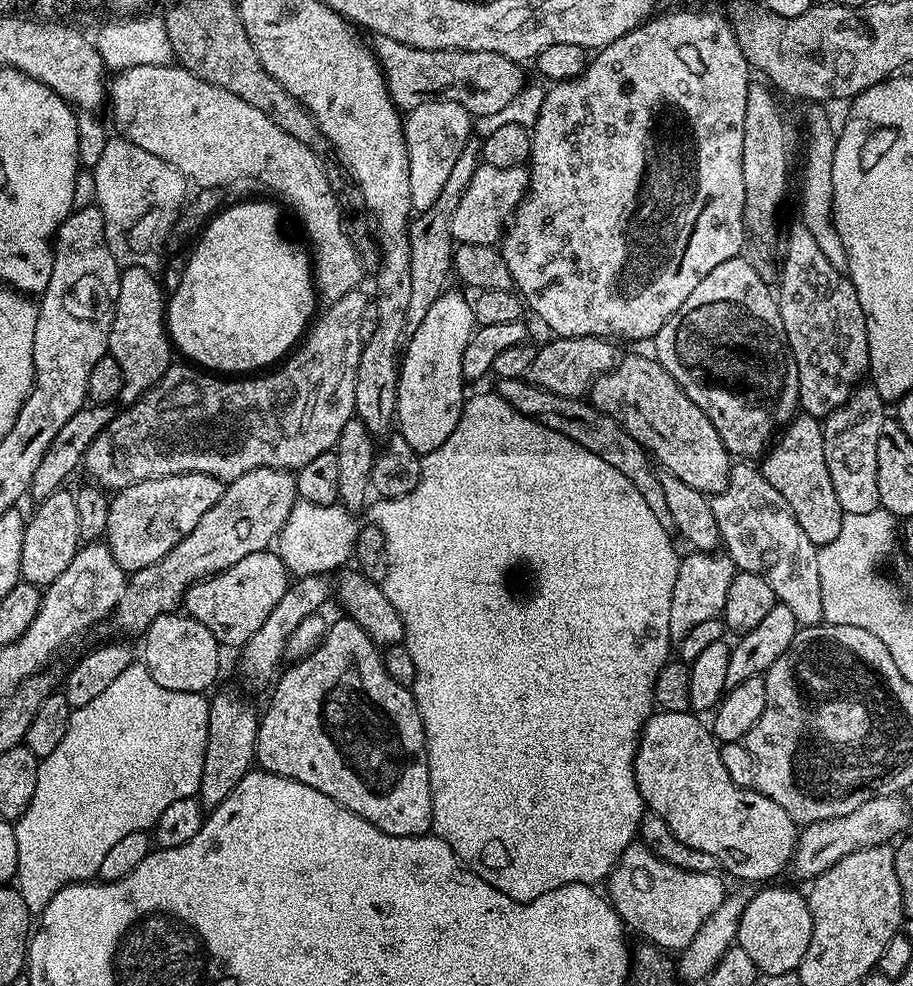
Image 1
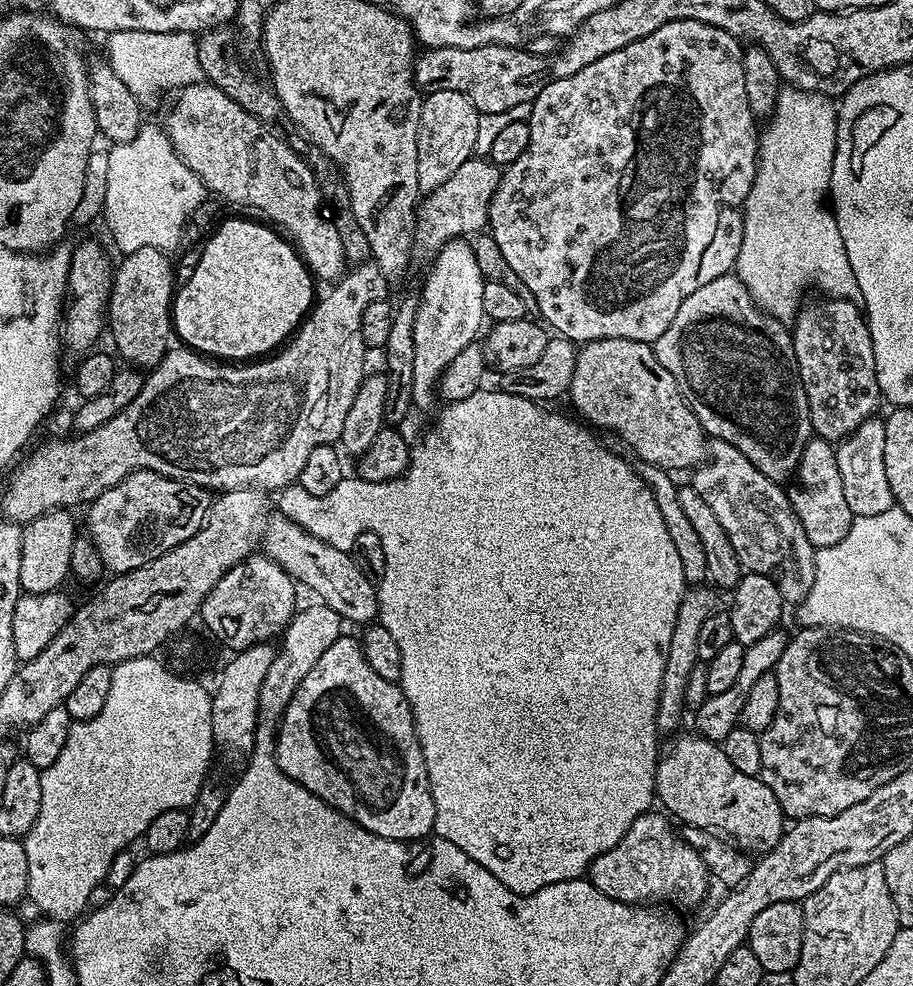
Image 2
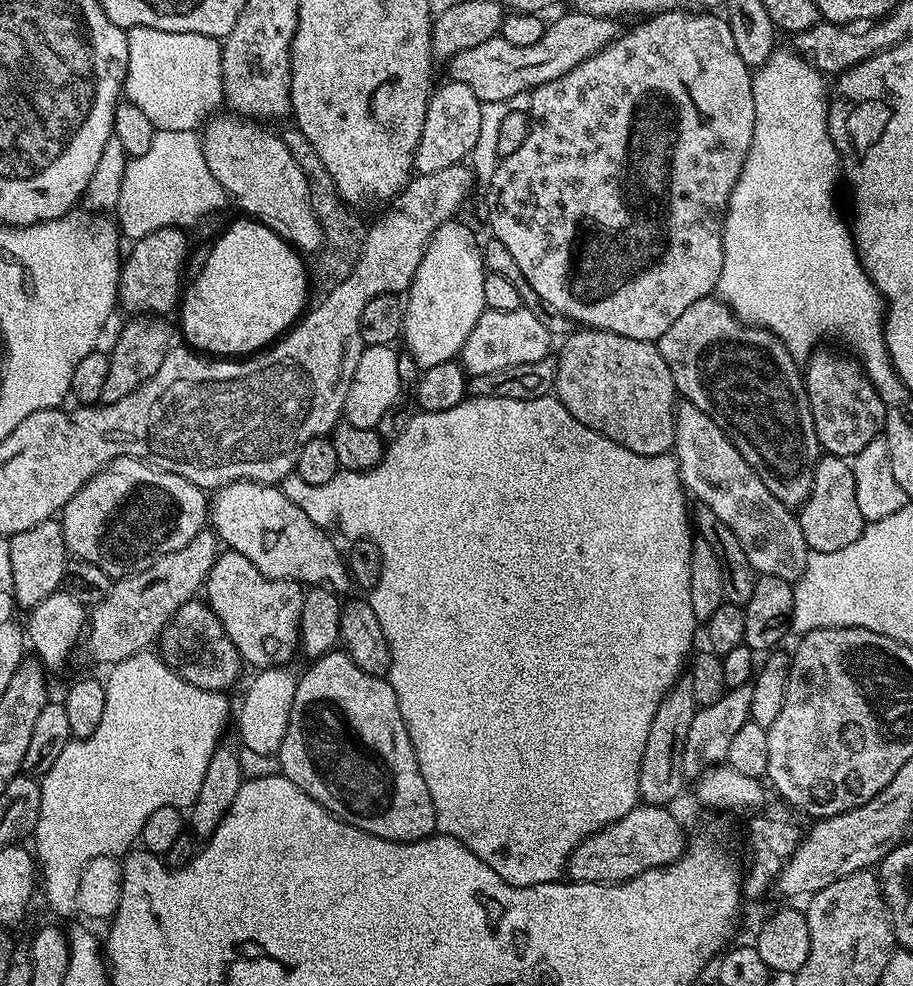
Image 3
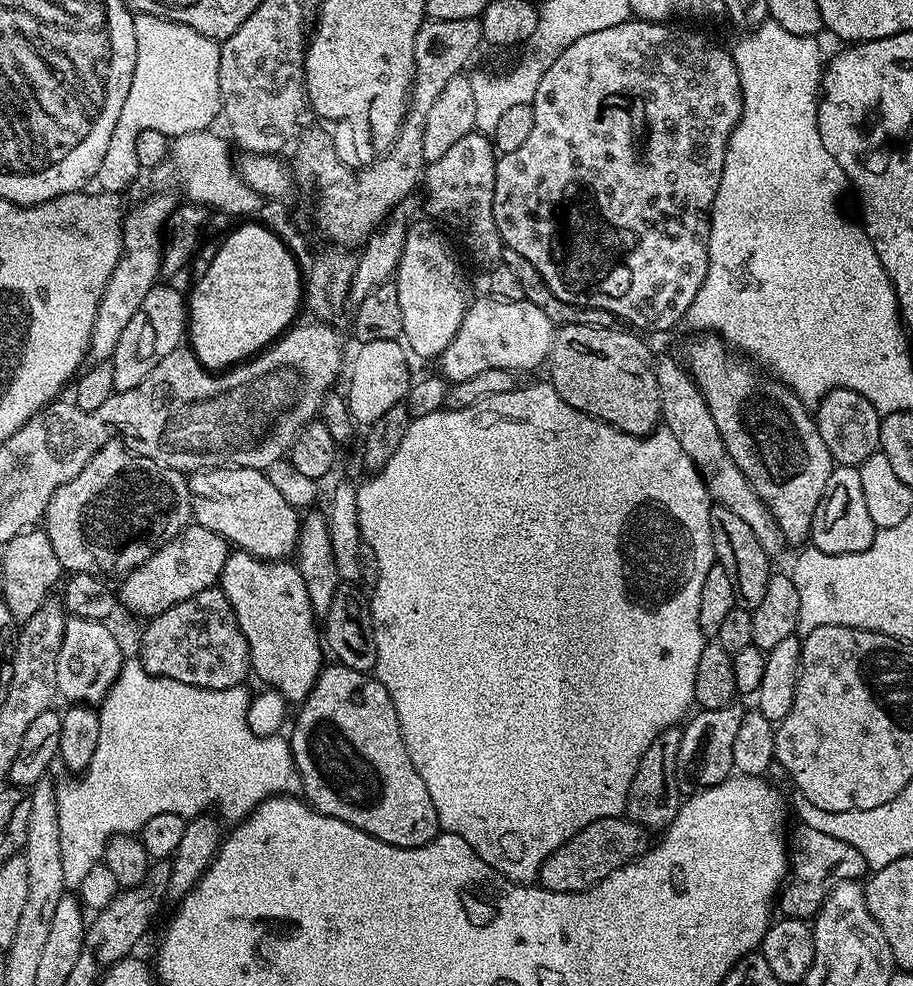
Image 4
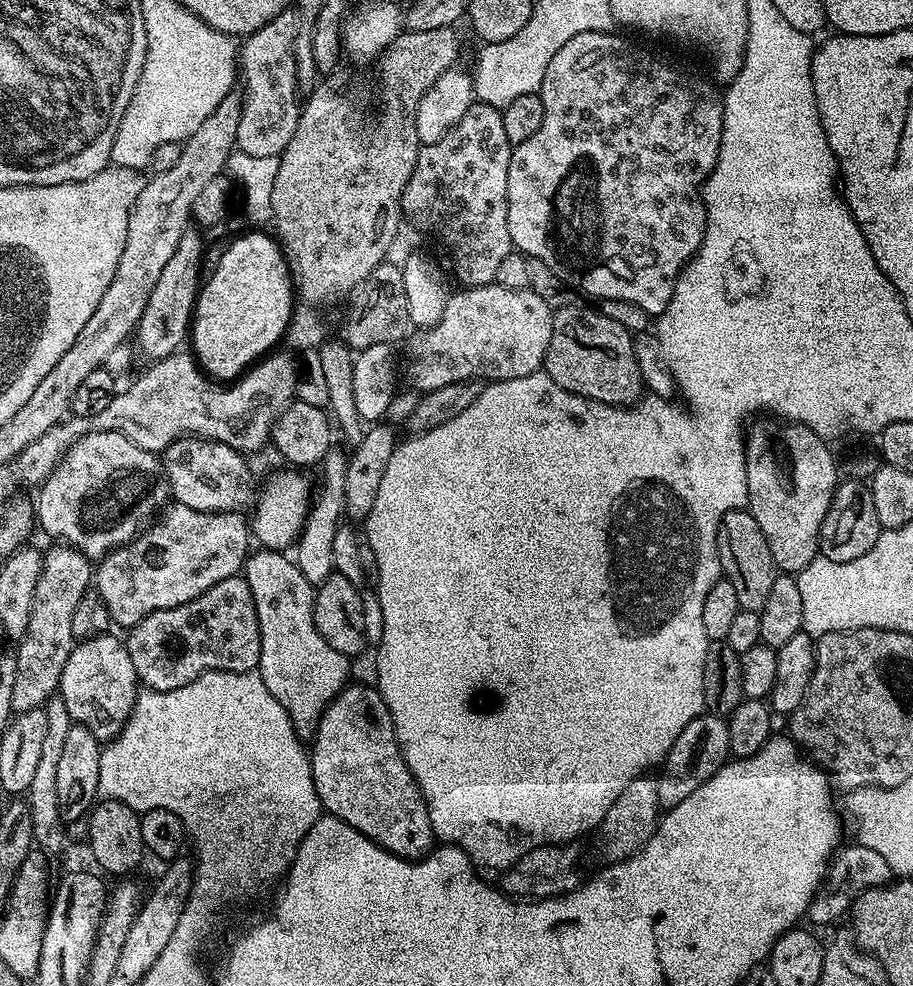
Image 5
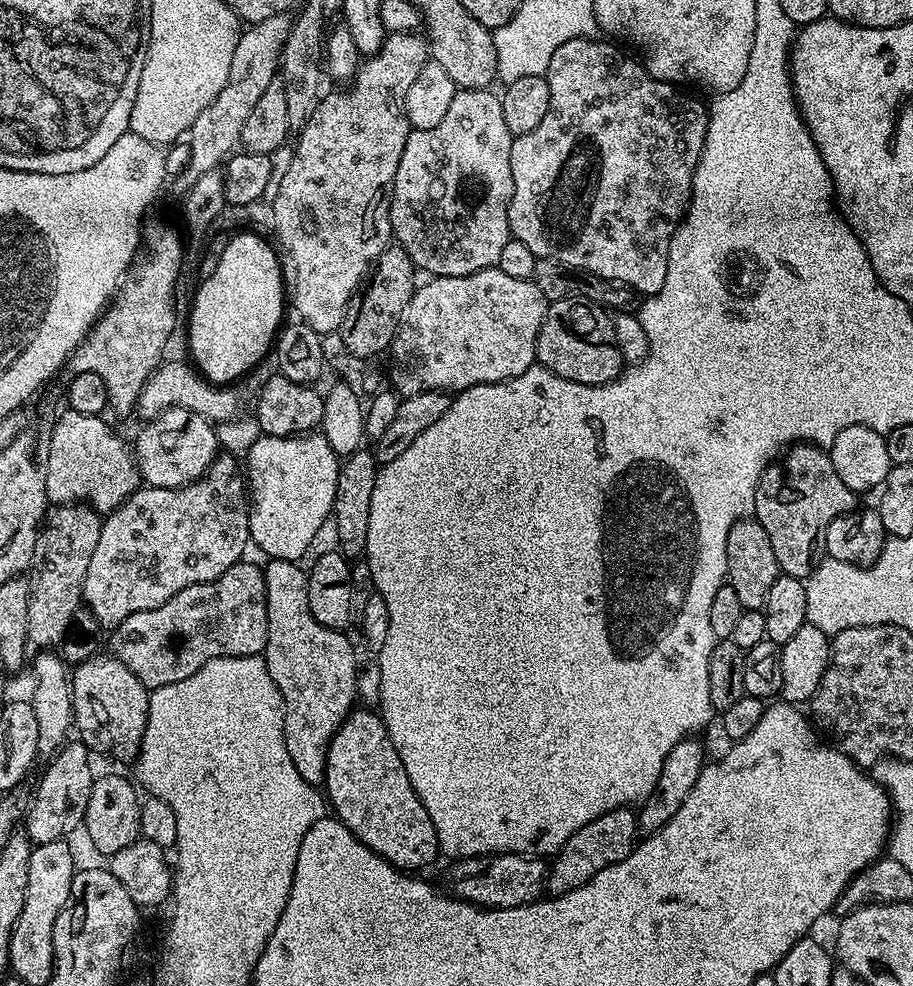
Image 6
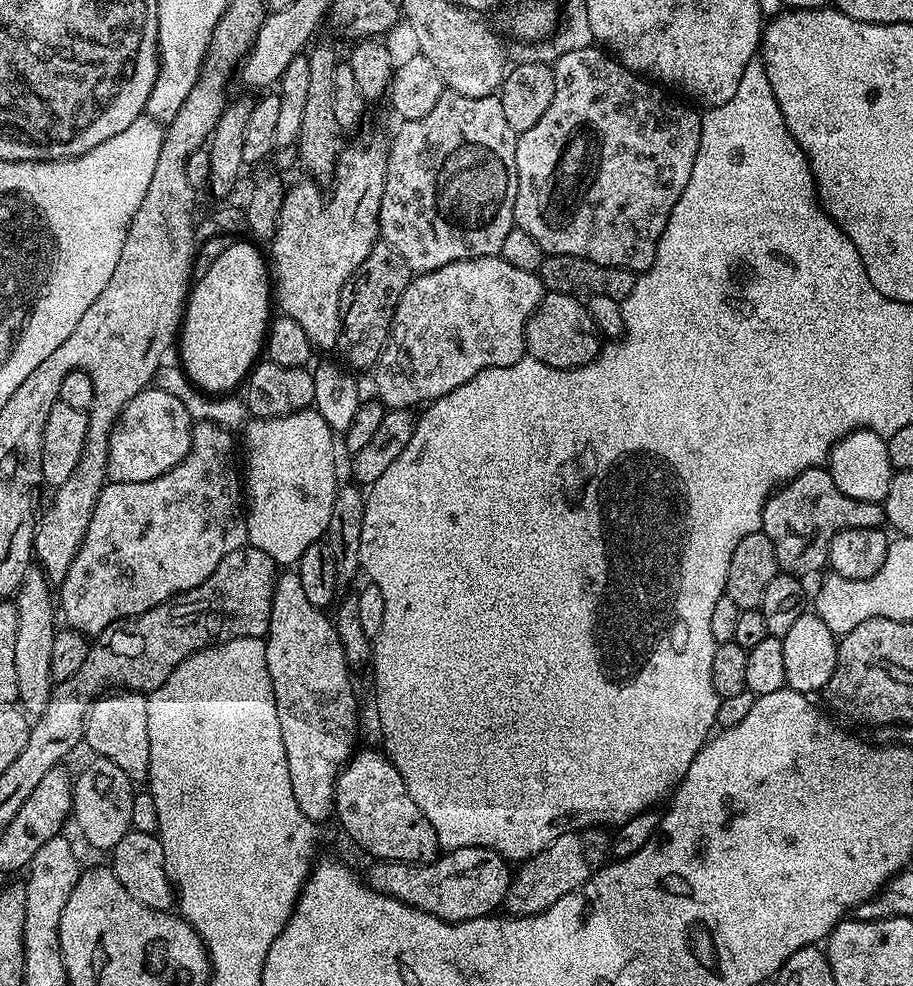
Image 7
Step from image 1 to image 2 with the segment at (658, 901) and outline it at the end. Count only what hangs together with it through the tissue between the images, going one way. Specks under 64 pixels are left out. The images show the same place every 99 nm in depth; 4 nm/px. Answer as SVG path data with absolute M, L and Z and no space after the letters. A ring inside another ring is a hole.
M649 810L634 818L630 830L622 834L618 846L610 846L606 854L598 854L598 858L594 858L586 873L587 879L591 880L598 890L602 890L602 894L623 904L644 906L649 902L656 902L652 900L680 900L682 907L692 908L695 904L702 903L704 895L708 892L708 884L710 885L708 867L702 862L698 850L691 848L679 831L675 832L672 829L673 821L663 811L660 811L661 813L656 811Z

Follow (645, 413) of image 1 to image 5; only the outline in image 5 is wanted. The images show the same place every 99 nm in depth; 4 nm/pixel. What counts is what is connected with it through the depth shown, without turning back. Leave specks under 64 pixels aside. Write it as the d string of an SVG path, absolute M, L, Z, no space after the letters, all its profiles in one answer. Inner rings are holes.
M588 308L555 309L550 346L544 355L543 371L562 390L603 404L631 406L641 399L642 385L638 362L634 358L633 333L627 332L612 316L599 316Z

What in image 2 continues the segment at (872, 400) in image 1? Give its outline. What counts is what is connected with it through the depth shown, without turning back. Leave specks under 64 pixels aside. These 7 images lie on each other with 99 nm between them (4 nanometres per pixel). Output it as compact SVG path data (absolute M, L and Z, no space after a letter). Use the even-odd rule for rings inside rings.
M883 419L862 422L844 440L835 445L838 471L842 473L842 490L846 493L853 517L882 514L894 506L890 482L886 479L886 426Z

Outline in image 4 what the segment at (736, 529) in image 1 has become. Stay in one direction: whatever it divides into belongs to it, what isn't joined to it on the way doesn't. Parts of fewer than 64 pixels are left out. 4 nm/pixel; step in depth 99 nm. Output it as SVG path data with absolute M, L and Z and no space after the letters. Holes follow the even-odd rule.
M670 356L655 357L656 378L658 380L658 398L660 399L660 418L663 427L678 438L678 446L686 450L686 454L696 464L696 469L704 477L704 484L708 487L708 495L719 507L738 514L750 530L754 530L754 538L770 554L776 554L786 548L786 541L782 530L778 530L778 522L774 522L774 514L754 494L746 474L738 470L735 462L728 457L724 449L722 438L718 434L718 426L714 426L714 417L710 415L710 406L706 406L706 398L700 393L700 387L692 379L688 370Z

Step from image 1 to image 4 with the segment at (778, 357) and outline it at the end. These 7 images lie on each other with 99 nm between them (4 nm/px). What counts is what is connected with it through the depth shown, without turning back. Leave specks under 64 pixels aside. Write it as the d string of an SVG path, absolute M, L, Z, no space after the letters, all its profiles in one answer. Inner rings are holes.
M693 336L696 337L689 342L682 360L706 398L706 406L710 406L710 415L714 417L714 426L718 426L728 457L746 474L754 494L774 514L774 522L778 522L785 541L789 545L803 545L811 537L814 514L834 467L813 413L792 389L757 370L751 359L737 354L721 337Z

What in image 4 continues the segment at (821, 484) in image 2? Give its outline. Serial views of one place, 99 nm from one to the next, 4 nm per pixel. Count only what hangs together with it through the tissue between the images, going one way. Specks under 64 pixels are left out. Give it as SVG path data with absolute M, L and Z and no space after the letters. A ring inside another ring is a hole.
M833 467L830 482L826 482L826 490L822 494L822 502L818 502L818 510L814 514L811 547L831 556L858 554L870 547L877 531L866 507L866 497L862 495L859 467Z

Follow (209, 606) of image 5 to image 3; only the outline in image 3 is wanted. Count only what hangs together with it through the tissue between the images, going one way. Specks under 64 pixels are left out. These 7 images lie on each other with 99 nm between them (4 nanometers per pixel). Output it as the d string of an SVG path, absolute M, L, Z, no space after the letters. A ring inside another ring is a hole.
M203 599L187 600L160 633L158 655L181 678L202 690L224 692L240 676L242 661L238 646L230 642L216 611Z

